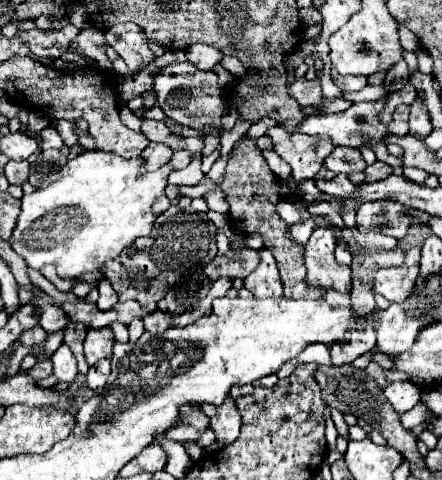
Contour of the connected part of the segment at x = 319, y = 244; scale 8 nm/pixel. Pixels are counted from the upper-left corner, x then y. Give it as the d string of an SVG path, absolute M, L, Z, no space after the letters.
M325 217L327 225L317 227L305 245L305 265L307 283L324 290L335 289L341 293L351 291L351 267L335 261L335 245L339 237L339 227Z

